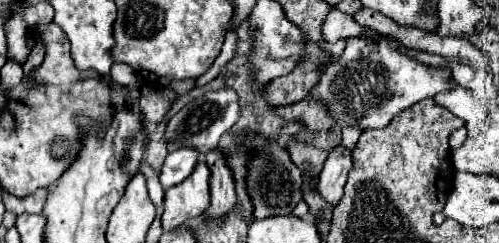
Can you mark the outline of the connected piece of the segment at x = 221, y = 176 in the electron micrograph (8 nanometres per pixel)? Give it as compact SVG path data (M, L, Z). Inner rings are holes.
M214 148L204 156L212 176L210 176L210 196L212 204L206 210L206 216L224 216L236 204L236 190L234 190L234 172L228 166L222 148Z

